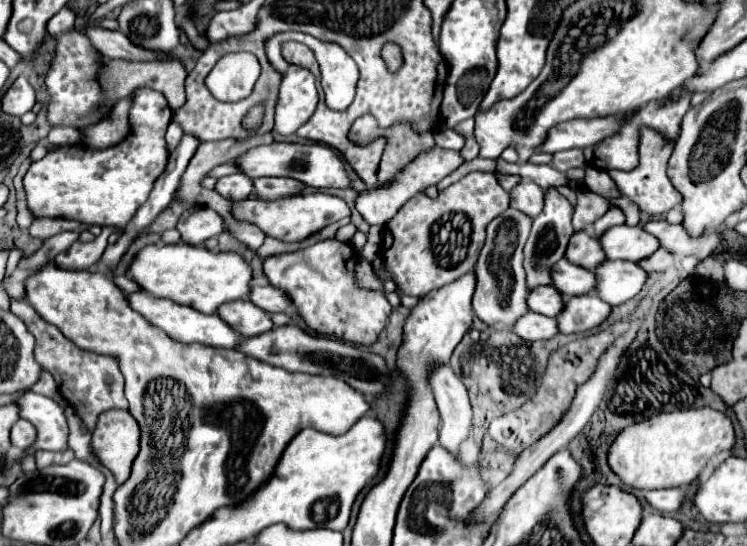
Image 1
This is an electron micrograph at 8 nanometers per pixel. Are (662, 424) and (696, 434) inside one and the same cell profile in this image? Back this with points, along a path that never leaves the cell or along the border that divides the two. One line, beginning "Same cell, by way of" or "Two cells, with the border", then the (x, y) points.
Same cell, by way of (679, 435)

